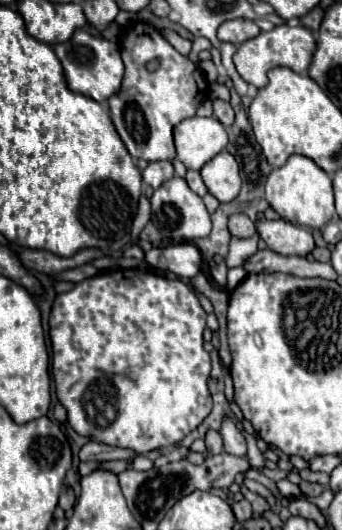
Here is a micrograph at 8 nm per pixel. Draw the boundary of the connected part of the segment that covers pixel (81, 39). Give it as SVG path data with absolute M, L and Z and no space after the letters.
M77 29L69 41L55 43L53 51L55 51L55 55L59 57L59 61L63 65L65 81L67 81L67 87L71 91L87 95L95 101L105 101L113 93L117 93L117 89L121 87L123 61L121 61L117 43L107 41L103 37L95 37L85 29Z

